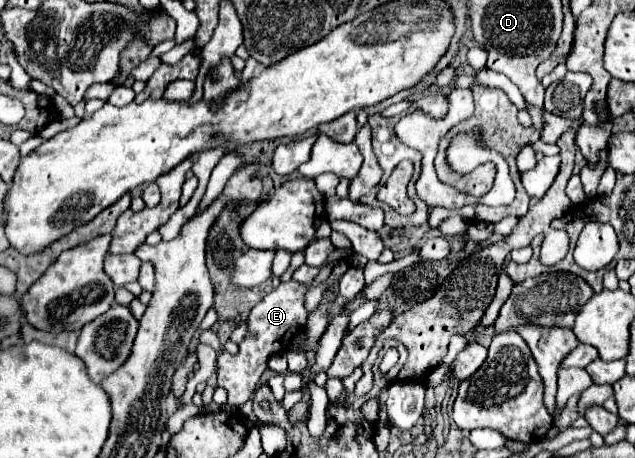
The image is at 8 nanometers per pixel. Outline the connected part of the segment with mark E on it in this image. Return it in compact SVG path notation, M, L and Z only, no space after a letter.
M298 281L280 283L274 291L270 291L250 311L250 317L246 321L248 331L246 331L244 341L239 344L238 353L230 355L230 353L224 351L218 357L216 377L218 377L218 385L228 391L228 405L244 405L254 395L256 385L258 385L262 373L268 368L268 357L272 353L282 351L282 341L280 339L286 337L286 343L288 343L288 339L292 339L302 329L302 325L306 323L308 313L304 309L304 301L306 301L308 291L312 291L314 287L316 287L314 283L302 285Z

